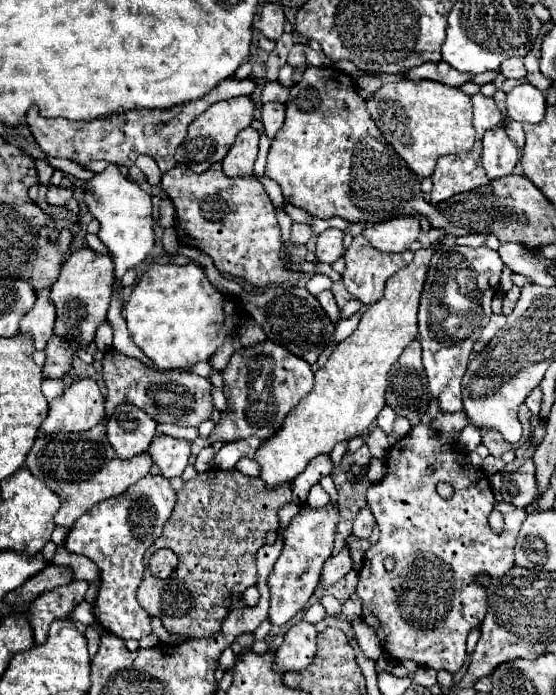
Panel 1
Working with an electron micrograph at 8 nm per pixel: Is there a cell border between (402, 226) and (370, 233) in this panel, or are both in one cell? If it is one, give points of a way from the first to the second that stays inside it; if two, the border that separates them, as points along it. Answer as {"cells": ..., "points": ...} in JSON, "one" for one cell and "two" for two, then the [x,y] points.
{"cells":"one","points":[[389,236]]}

